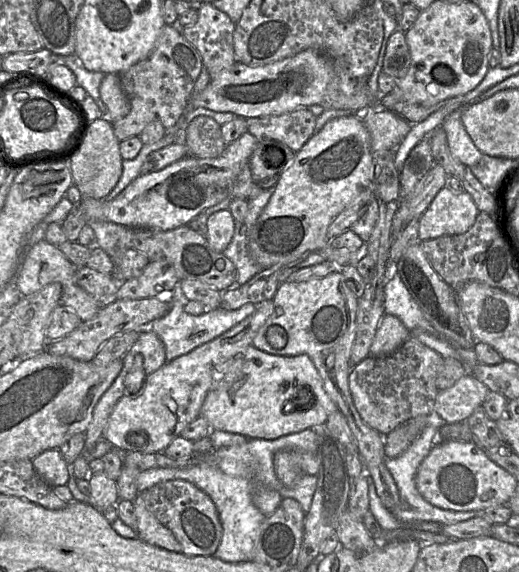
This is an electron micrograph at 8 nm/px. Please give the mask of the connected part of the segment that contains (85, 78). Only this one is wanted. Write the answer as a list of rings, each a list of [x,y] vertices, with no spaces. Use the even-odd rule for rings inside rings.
[[[76,55],[57,56],[57,63],[67,66],[74,73],[76,85],[82,87],[86,91],[101,111],[102,118],[108,120],[108,111],[99,93],[100,84],[105,74],[86,70]]]

